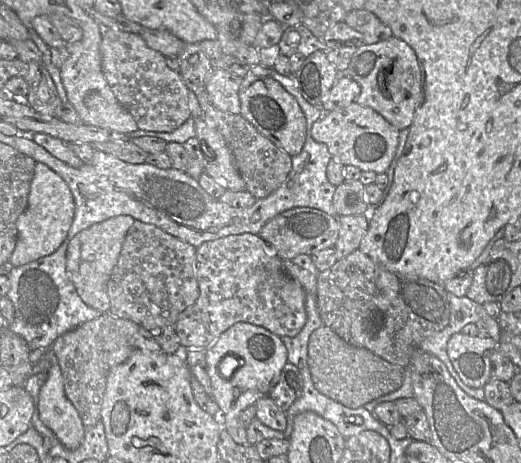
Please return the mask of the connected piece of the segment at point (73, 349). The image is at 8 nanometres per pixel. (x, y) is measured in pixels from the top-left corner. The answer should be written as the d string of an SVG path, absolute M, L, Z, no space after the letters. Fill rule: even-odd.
M110 313L85 322L60 335L52 344L61 368L65 394L78 411L85 427L94 426L101 420L101 407L109 372L107 356L119 346L130 345L145 352L160 352L161 346L144 327L118 318Z

